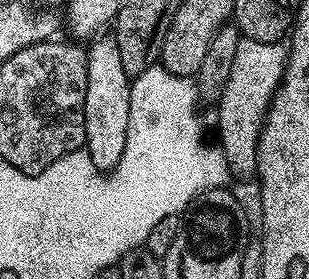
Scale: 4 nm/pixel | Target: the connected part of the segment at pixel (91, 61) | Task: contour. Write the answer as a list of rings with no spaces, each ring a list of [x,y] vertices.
[[[99,37],[86,48],[87,92],[85,93],[85,150],[100,173],[114,170],[125,151],[126,125],[129,123],[131,83],[121,65],[121,53],[114,38]]]

